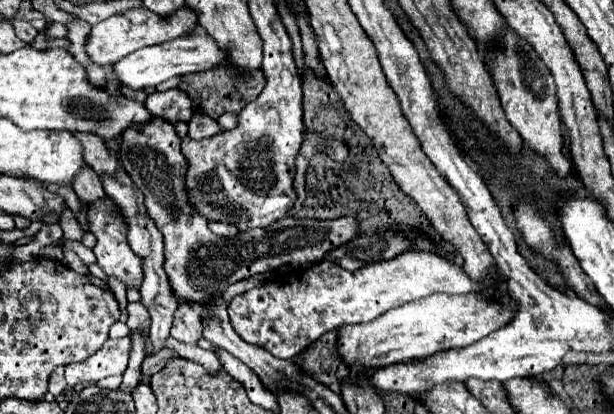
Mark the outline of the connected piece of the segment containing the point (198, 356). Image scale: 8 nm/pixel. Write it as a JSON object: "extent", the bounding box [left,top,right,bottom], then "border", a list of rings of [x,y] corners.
{"extent":[163,336,221,372],"border":[[[169,336],[169,338],[165,340],[165,346],[163,346],[163,348],[175,350],[179,356],[183,356],[183,358],[191,358],[191,360],[199,362],[199,364],[205,366],[209,372],[219,372],[219,370],[221,370],[221,362],[219,362],[219,358],[217,358],[213,352],[203,350],[203,348],[199,348],[199,346],[185,346],[183,342],[177,342],[175,338]]]}

